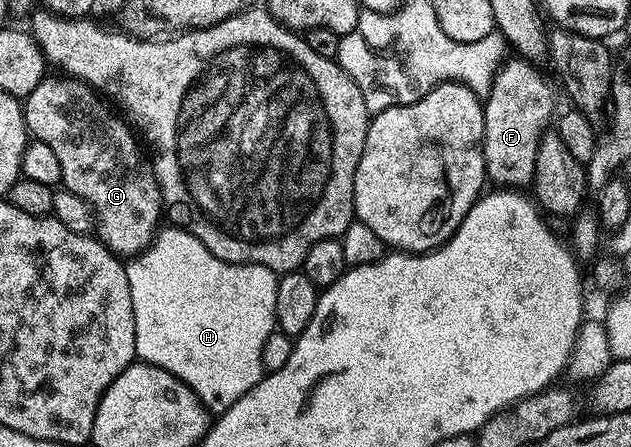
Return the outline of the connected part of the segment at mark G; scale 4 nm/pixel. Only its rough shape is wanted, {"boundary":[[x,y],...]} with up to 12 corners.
{"boundary":[[78,77],[22,102],[120,258],[165,213],[132,126]]}

